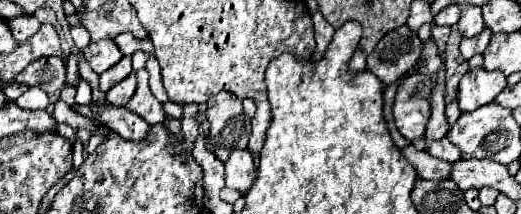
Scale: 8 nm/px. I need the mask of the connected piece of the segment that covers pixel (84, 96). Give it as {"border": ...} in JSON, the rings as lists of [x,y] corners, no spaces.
{"border":[[[82,80],[82,82],[78,84],[76,104],[92,104],[92,90],[90,90],[90,84],[88,84],[86,80]]]}

